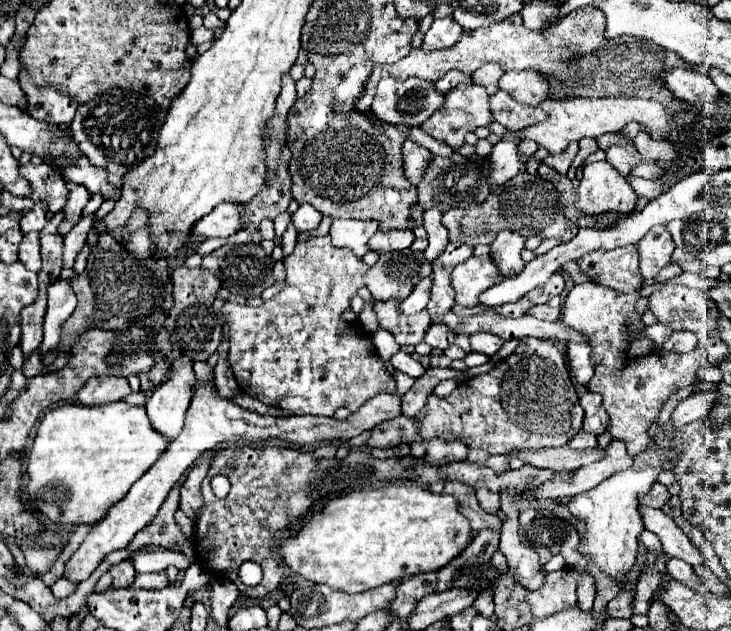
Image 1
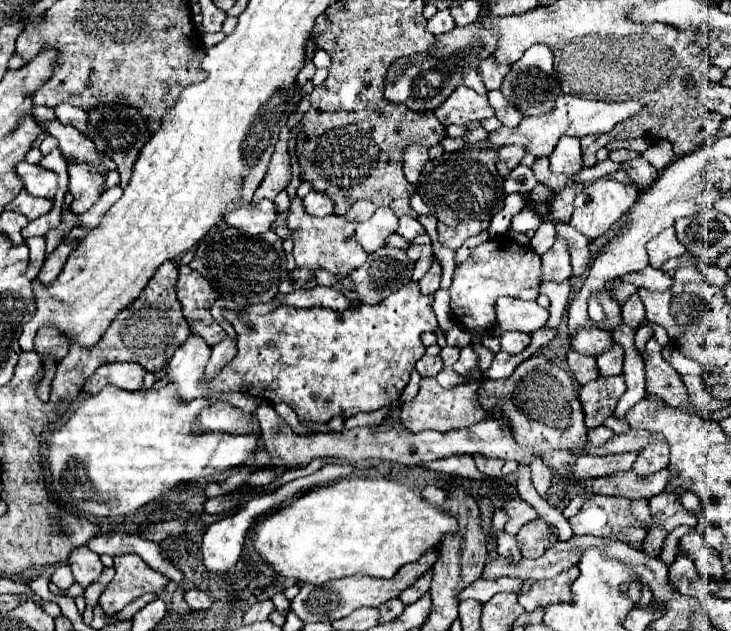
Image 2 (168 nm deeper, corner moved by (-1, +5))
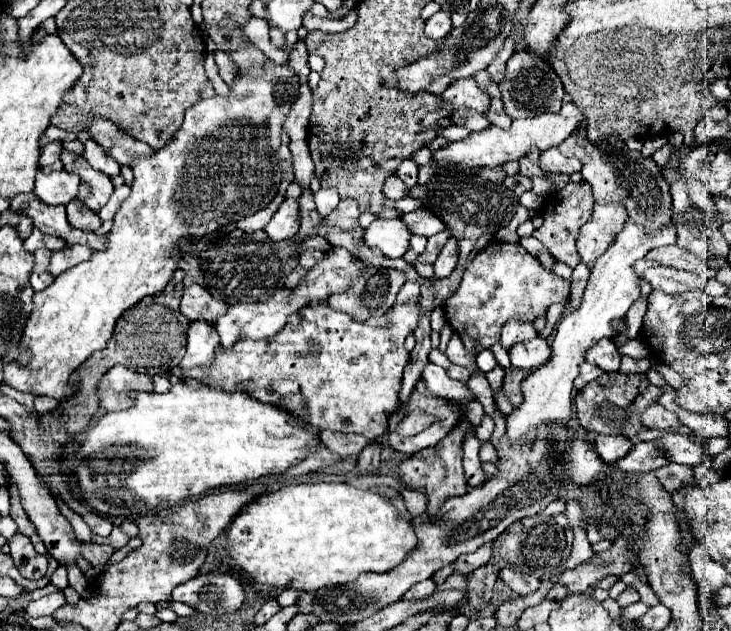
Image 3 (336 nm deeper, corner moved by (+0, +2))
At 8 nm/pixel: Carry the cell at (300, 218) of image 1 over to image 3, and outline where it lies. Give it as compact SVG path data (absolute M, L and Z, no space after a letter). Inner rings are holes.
M319 189L315 193L315 205L317 205L317 213L321 217L327 217L331 211L337 209L339 205L339 193L335 189Z

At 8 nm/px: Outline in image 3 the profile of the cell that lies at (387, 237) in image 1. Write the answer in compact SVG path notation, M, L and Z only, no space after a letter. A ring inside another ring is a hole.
M415 211L415 213L407 213L401 217L403 223L407 225L407 229L411 231L411 235L423 235L423 237L431 237L439 231L445 229L443 221L439 221L439 217L431 217L431 213L423 211Z

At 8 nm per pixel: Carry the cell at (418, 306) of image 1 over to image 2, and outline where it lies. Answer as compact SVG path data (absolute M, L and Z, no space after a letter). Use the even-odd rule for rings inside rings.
M434 258L432 268L428 270L428 274L418 282L420 290L424 290L424 294L434 294L440 288L440 276L442 276L442 266L440 262Z

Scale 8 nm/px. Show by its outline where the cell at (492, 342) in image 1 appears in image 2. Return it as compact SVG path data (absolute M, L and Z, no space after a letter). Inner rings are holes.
M502 332L500 344L502 344L504 352L520 354L524 348L530 346L530 334L524 334L524 332Z

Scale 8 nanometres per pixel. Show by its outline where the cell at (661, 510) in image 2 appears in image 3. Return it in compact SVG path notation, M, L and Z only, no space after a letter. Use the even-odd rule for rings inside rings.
M667 463L665 467L655 471L661 485L665 487L667 493L675 493L677 489L681 489L685 483L693 483L693 469L687 465L675 465L675 463Z

